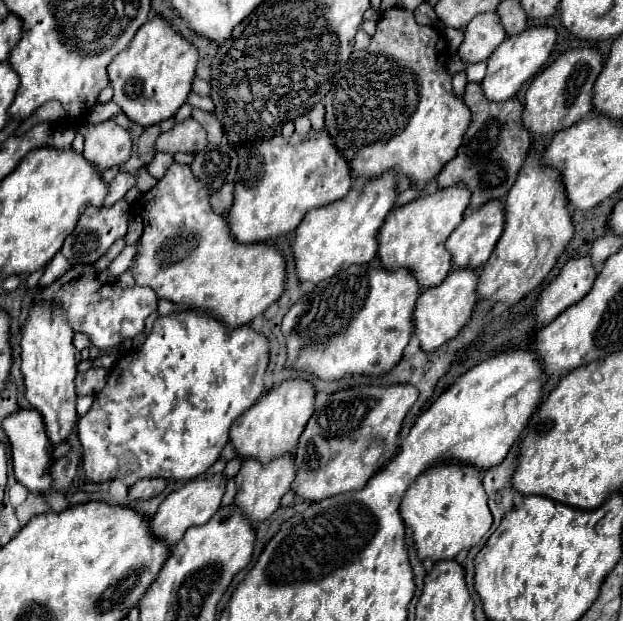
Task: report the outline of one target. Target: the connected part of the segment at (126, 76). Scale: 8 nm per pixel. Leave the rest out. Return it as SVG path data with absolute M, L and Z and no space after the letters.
M153 17L137 31L133 43L121 51L107 67L111 85L115 89L113 101L121 111L141 127L157 125L177 113L191 93L191 81L197 67L197 49L175 33L163 17Z

